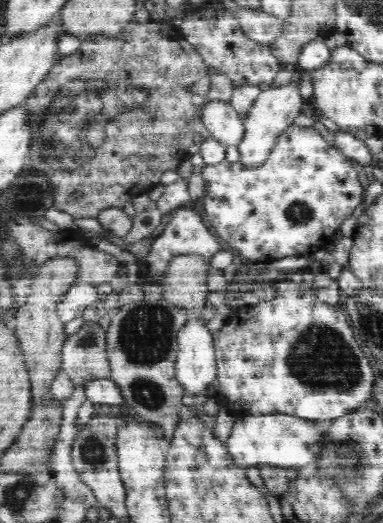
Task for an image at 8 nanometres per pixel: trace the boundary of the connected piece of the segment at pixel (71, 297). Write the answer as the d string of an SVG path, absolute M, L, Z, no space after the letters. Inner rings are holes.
M73 283L57 303L56 309L63 323L70 323L77 316L82 316L83 310L92 307L98 301L95 285L91 283Z

